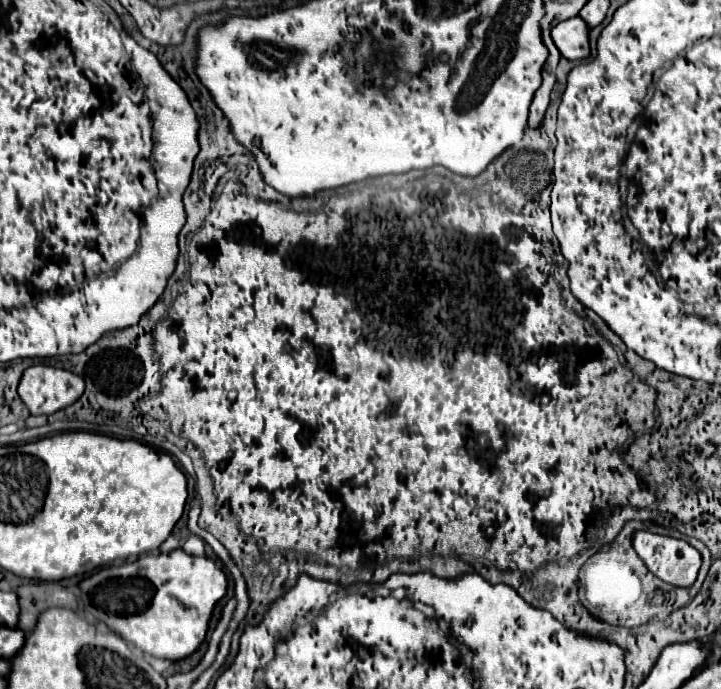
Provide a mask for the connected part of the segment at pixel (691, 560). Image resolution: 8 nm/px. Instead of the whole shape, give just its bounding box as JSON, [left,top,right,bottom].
[633,532,701,586]

